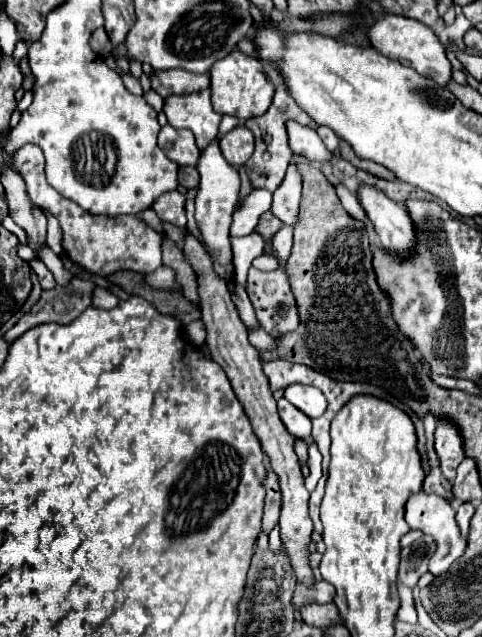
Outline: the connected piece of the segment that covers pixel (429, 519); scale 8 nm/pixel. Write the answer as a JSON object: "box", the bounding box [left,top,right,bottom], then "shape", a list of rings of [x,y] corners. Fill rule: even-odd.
{"box":[405,492,465,576],"shape":[[[417,492],[407,500],[405,506],[405,520],[411,528],[421,530],[423,534],[429,534],[435,538],[437,542],[437,550],[429,560],[429,572],[433,576],[439,576],[443,572],[447,572],[447,568],[465,552],[465,540],[459,534],[459,526],[455,522],[455,508],[453,504],[437,494],[425,494],[425,492]]]}

